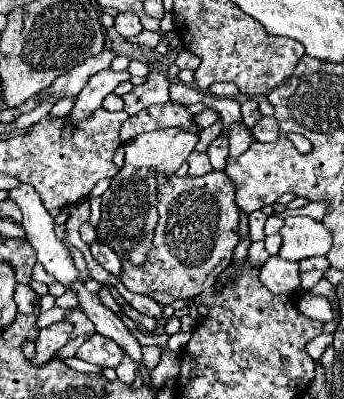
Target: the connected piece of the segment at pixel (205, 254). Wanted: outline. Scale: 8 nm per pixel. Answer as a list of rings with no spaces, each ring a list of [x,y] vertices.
[[[211,172],[203,178],[191,176],[173,176],[173,178],[159,178],[159,222],[155,226],[155,242],[153,250],[149,252],[149,260],[143,266],[133,266],[131,262],[123,260],[121,282],[131,292],[147,294],[159,304],[171,304],[173,300],[189,300],[199,296],[207,288],[215,284],[219,274],[231,264],[233,248],[239,244],[237,224],[239,224],[239,208],[235,206],[235,186],[223,172]]]

